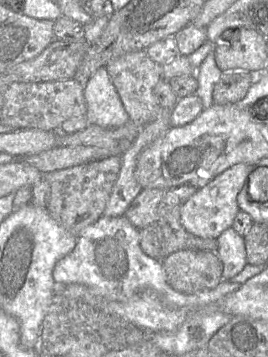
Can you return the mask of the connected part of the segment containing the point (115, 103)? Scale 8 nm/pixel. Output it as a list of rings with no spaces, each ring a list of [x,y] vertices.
[[[99,68],[83,88],[89,124],[112,129],[130,122],[106,68]]]

